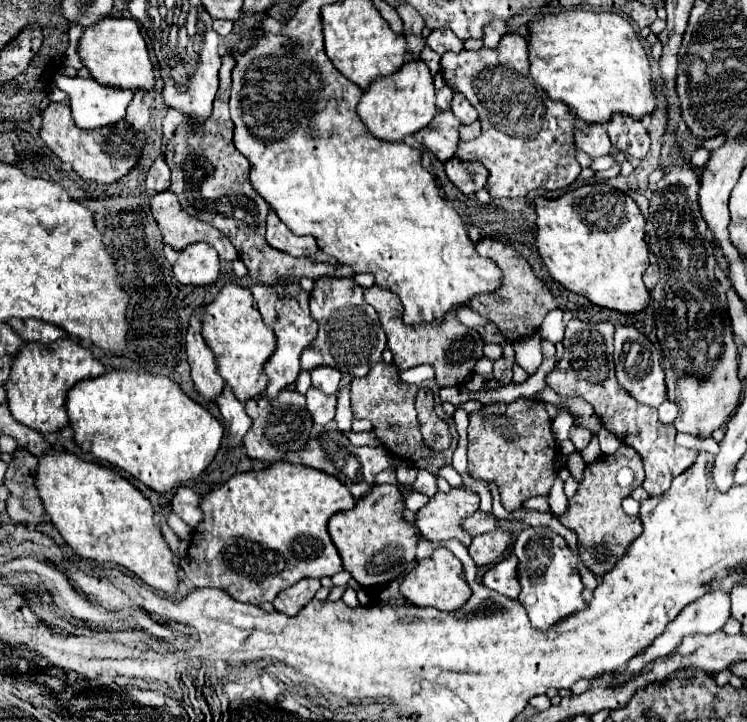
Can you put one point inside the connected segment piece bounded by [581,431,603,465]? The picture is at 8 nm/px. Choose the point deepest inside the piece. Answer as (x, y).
(592, 453)

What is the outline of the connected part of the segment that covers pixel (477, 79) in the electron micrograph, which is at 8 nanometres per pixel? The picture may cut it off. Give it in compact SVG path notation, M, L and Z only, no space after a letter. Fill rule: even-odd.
M519 34L503 36L499 48L483 48L479 52L463 50L459 54L447 52L441 56L441 70L445 72L447 84L453 92L461 92L467 100L479 110L479 120L483 120L483 132L471 144L459 144L457 158L465 162L481 162L489 170L485 190L491 198L521 198L535 188L543 190L561 190L567 188L581 172L581 166L575 160L575 142L573 142L573 120L571 110L563 102L549 102L549 96L539 88L529 74L529 52L525 38ZM455 76L469 76L469 84L457 80Z

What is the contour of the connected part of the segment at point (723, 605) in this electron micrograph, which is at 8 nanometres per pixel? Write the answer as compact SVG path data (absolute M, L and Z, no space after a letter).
M707 592L705 596L701 596L699 600L695 600L695 604L689 604L687 608L683 608L683 612L681 612L675 620L671 620L671 624L667 624L665 632L663 632L661 636L657 636L655 642L653 642L647 650L643 650L639 656L631 658L629 664L627 664L627 668L619 674L619 680L627 680L627 678L635 676L635 674L639 674L639 672L643 670L643 666L645 666L647 662L651 662L651 660L655 660L655 658L659 658L659 656L671 654L671 652L681 644L681 640L683 640L687 634L697 634L697 632L699 632L699 634L713 634L713 632L721 630L729 616L731 616L729 592Z

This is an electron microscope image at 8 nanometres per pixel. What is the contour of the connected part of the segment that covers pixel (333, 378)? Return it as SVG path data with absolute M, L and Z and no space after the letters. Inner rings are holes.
M318 366L315 372L311 372L313 378L313 386L325 394L335 394L335 390L339 388L339 380L341 380L341 372L329 366Z

